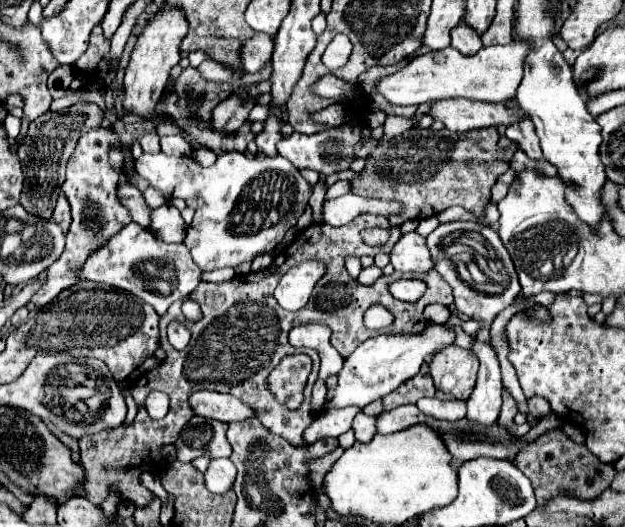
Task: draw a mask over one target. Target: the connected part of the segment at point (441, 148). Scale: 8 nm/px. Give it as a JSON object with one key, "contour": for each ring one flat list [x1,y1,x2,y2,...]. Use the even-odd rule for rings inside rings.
{"contour":[[496,127,470,131,466,135,458,135,448,129,440,133,444,137,440,137,440,141,434,141,434,131,412,129,408,131,408,139,404,139,406,135,400,135,376,147,366,157,366,165,358,173,358,177,350,181,352,193,360,197,400,201,402,211,396,215,388,215,390,225,398,227,410,219,432,217,452,205,460,205,482,219,484,209,490,203,490,187,502,173,508,171,510,157,518,147,498,147,500,137]]}

